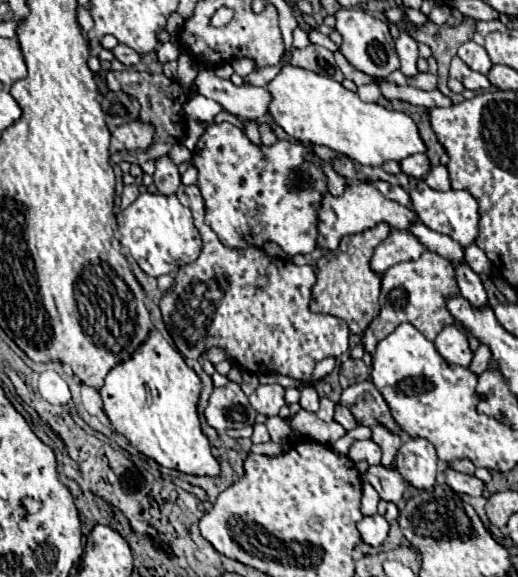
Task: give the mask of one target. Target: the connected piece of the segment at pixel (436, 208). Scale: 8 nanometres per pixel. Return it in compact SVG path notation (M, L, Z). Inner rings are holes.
M419 180L417 186L409 192L409 196L411 196L411 208L417 212L419 220L427 228L451 236L455 242L461 244L461 248L467 248L469 244L475 242L479 234L479 204L467 190L439 192L429 188L423 180Z

